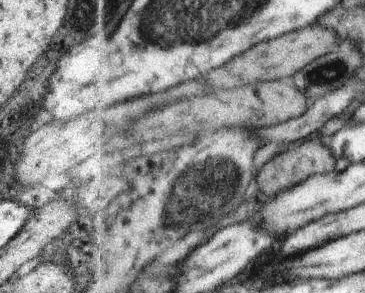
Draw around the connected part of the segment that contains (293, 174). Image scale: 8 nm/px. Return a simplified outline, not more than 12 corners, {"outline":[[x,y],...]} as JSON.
{"outline":[[323,137],[266,163],[257,190],[274,198],[310,177],[336,170]]}

